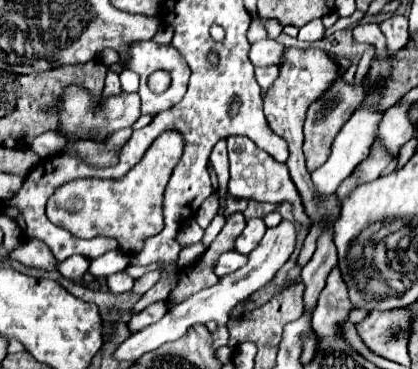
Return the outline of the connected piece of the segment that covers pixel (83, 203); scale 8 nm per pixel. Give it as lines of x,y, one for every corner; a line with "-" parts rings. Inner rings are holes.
177,129
163,131
153,141
153,145
149,147
141,161
123,179
77,179
77,181
61,185
47,203
47,217
55,225
65,227
75,237
81,237
81,239
91,239
97,235
115,237
125,255
135,255
135,253
139,253
139,249
143,249
143,239
147,239
149,235
155,235
163,229
163,215
161,215
163,191
165,191
165,185
167,185
175,165
179,163
179,155
183,153
183,149
185,149
183,133
179,133

